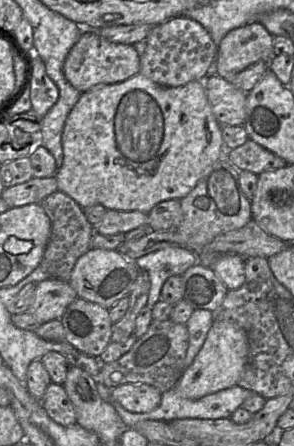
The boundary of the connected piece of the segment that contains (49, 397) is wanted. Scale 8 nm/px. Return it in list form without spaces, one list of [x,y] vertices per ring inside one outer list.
[[[51,382],[46,388],[41,405],[56,423],[62,426],[76,423],[75,410],[63,384]]]

